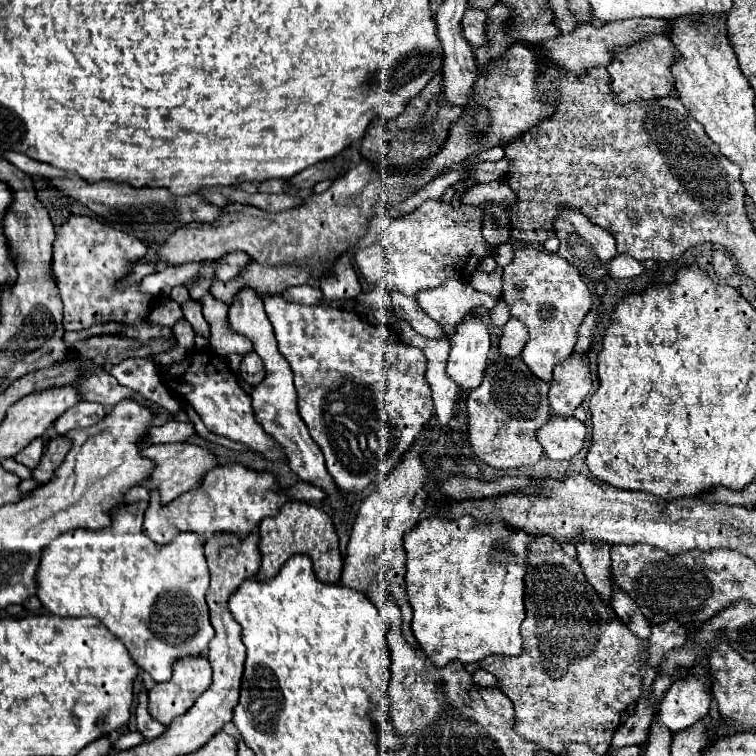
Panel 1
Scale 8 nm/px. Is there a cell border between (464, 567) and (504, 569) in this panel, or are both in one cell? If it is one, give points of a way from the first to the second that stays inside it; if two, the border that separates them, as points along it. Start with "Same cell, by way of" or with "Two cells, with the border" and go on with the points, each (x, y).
Same cell, by way of (484, 566)

